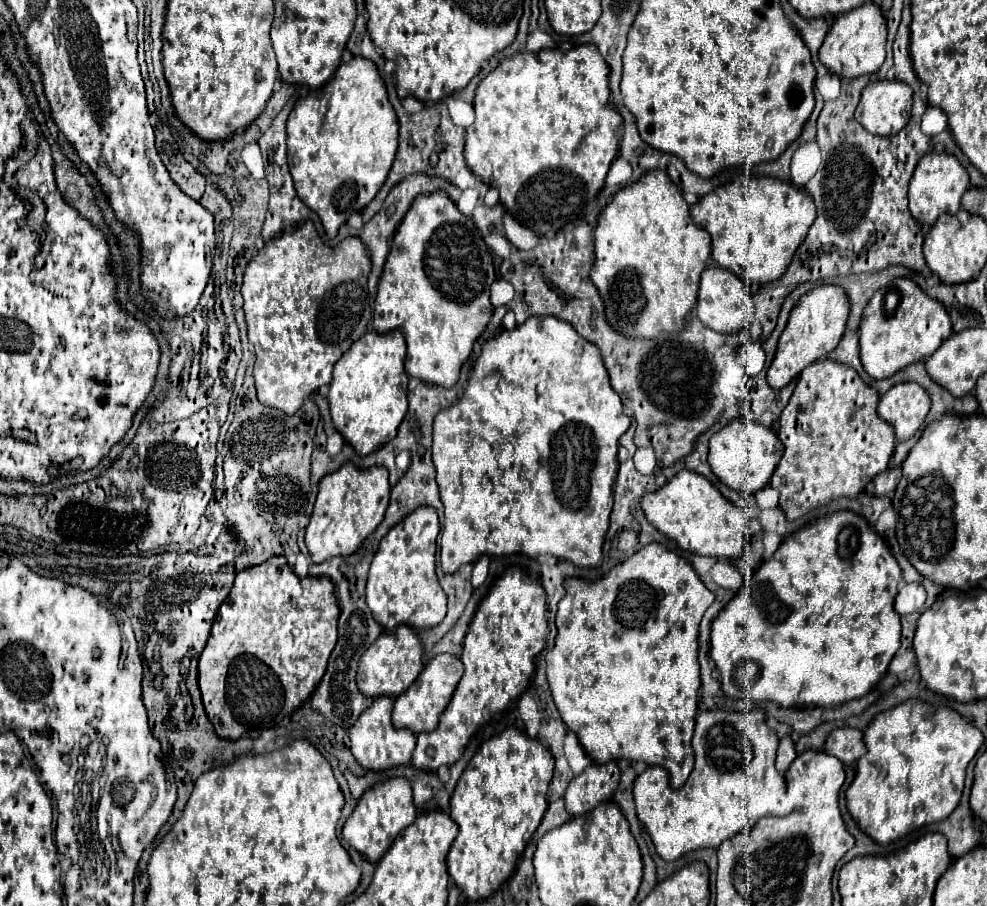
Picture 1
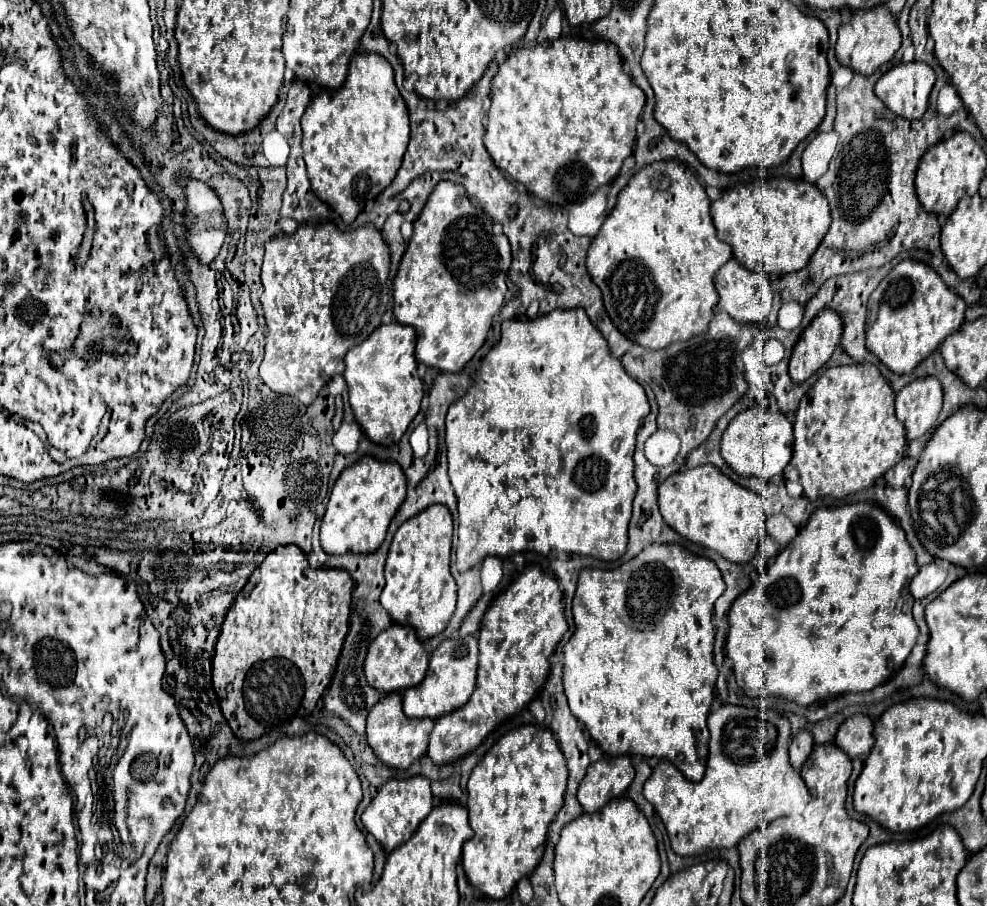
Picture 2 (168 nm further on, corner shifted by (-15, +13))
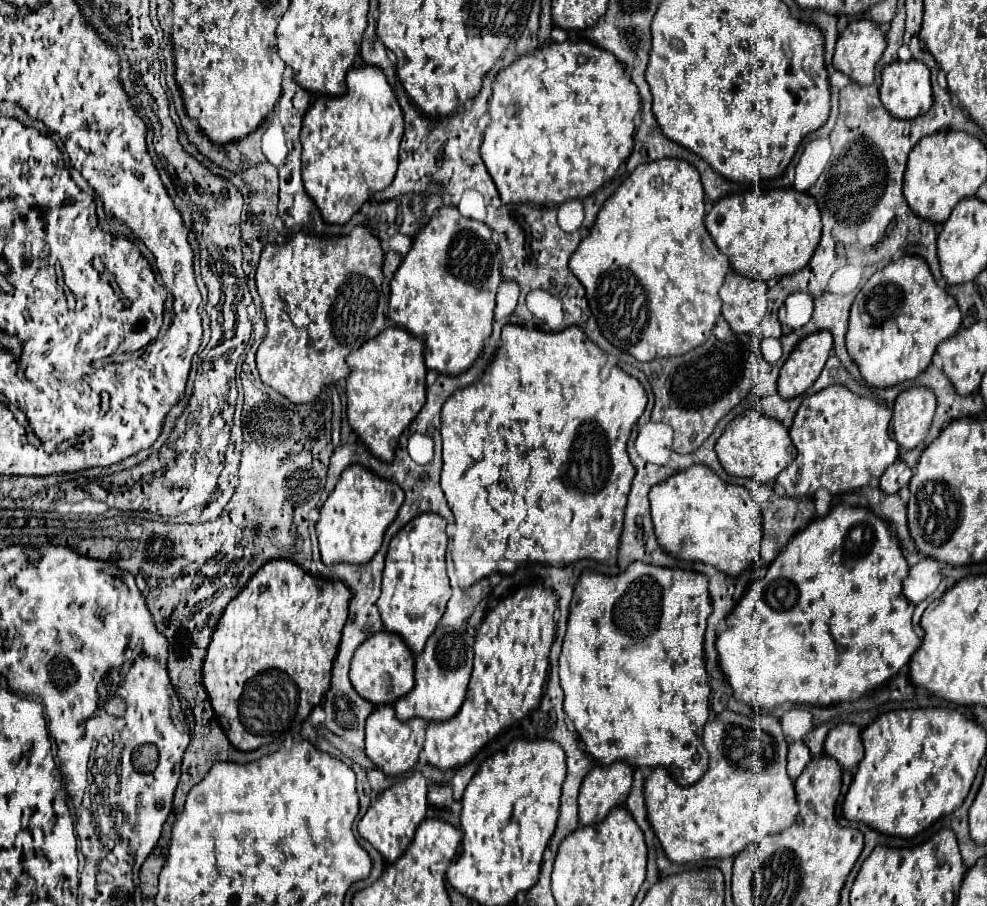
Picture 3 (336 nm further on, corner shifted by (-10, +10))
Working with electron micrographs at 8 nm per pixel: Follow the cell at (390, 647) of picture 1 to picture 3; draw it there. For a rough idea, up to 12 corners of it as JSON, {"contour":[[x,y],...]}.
{"contour":[[396,633],[368,637],[350,681],[374,705],[414,687],[414,655]]}

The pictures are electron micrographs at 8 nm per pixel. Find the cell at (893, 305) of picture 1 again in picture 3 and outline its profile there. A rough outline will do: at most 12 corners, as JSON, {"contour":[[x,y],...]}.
{"contour":[[928,263],[858,291],[846,349],[872,387],[924,373],[962,323]]}

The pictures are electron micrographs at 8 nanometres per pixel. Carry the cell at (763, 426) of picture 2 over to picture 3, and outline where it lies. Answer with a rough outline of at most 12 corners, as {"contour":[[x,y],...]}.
{"contour":[[752,409],[716,441],[728,475],[772,483],[794,461],[786,427]]}

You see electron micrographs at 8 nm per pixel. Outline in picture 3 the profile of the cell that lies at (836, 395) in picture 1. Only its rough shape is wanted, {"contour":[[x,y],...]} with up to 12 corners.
{"contour":[[842,385],[790,427],[790,497],[854,491],[898,459],[890,407]]}

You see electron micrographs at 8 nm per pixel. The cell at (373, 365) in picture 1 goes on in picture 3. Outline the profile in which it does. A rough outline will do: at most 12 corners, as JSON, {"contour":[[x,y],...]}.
{"contour":[[390,327],[348,357],[348,423],[390,463],[426,401],[424,341]]}

